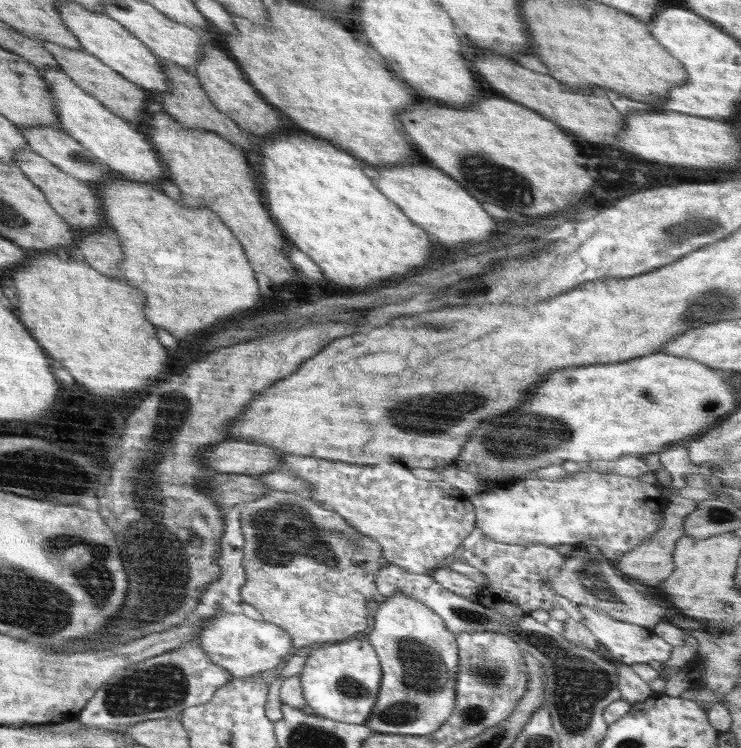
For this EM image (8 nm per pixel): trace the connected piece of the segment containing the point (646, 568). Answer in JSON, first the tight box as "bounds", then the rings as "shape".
{"bounds":[614,496,698,588],"shape":[[[674,496],[669,499],[664,513],[662,513],[662,521],[660,527],[656,529],[656,533],[646,537],[640,545],[634,547],[632,551],[624,553],[622,557],[614,562],[614,566],[618,566],[618,570],[622,572],[622,576],[630,581],[638,580],[642,585],[648,584],[650,588],[660,584],[665,578],[668,578],[674,571],[673,550],[676,541],[682,538],[684,534],[684,518],[686,518],[694,509],[698,507],[698,502],[690,498],[682,498],[682,496]]]}

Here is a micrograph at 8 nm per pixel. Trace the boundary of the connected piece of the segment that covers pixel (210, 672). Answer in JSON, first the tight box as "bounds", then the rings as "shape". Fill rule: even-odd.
{"bounds":[76,640,232,729],"shape":[[[192,640],[180,648],[120,670],[100,688],[76,720],[82,725],[107,729],[114,725],[132,726],[150,720],[175,718],[184,709],[209,702],[216,690],[232,678],[228,670],[213,663],[197,641]]]}

